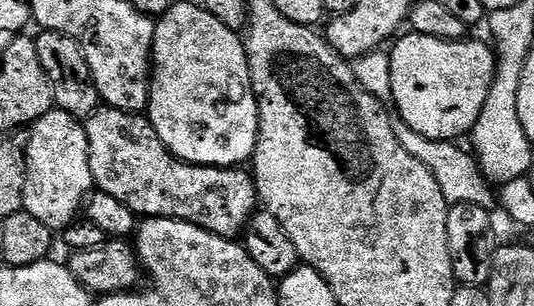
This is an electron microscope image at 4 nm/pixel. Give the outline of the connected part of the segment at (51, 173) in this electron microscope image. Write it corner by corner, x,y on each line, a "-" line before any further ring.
60,109
48,111
28,128
29,144
24,144
25,188
23,209
55,233
78,222
80,213
94,190
89,142
82,120

